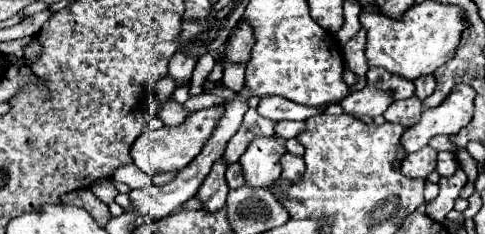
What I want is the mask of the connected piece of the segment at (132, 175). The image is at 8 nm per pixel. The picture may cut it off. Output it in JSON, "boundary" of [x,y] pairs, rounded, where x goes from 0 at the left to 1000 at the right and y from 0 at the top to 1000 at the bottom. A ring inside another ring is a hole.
{"boundary":[[[256,705],[256,714],[247,714],[235,739],[231,765],[260,782],[268,808],[285,808],[285,799],[297,799],[297,791],[313,782],[313,756],[301,748],[297,731],[289,731],[280,705]]]}

